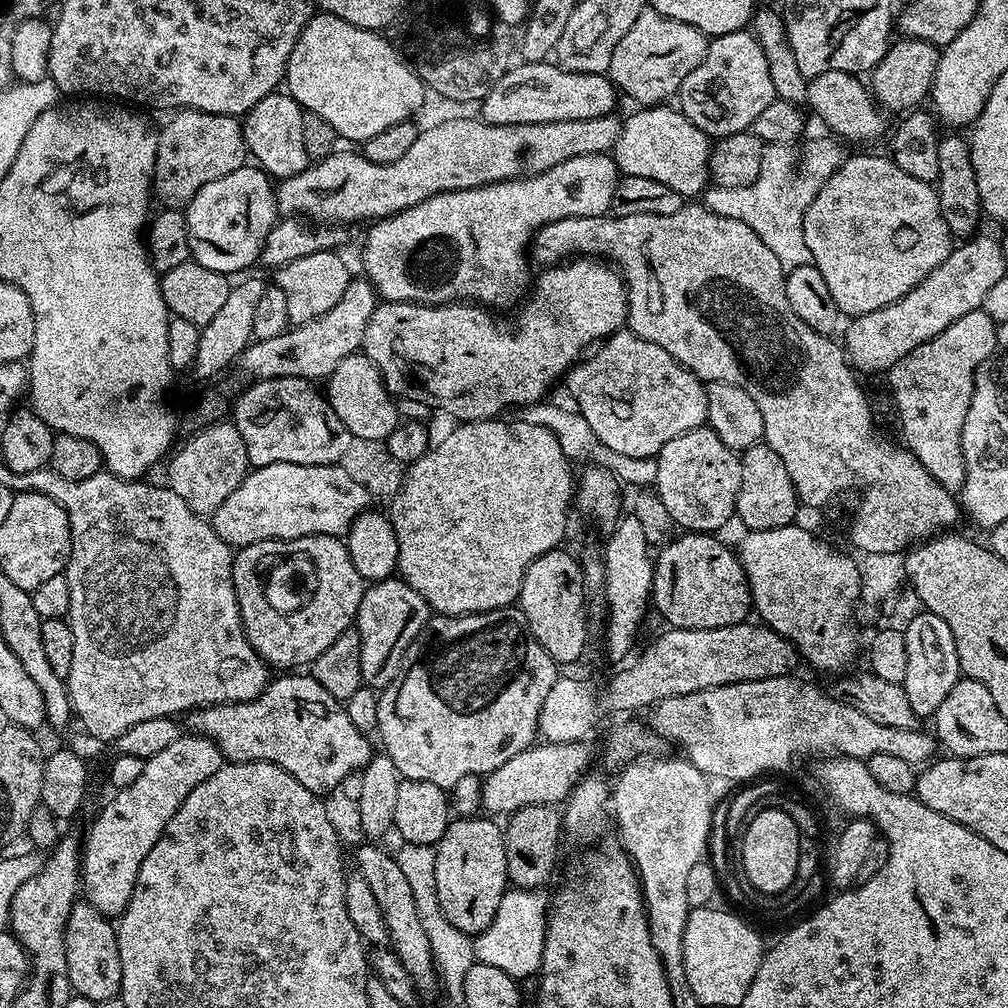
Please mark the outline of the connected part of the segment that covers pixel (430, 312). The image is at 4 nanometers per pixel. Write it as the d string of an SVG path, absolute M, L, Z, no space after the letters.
M572 258L545 267L541 271L544 273L531 281L513 328L499 324L487 307L475 302L411 304L390 300L377 303L370 322L366 322L363 355L374 362L393 397L426 402L426 406L439 411L441 408L456 422L490 420L499 417L503 408L512 408L515 404L539 404L547 397L544 395L551 390L552 383L559 376L561 379L593 345L607 340L628 323L628 288L623 275L615 267L607 268L604 264L607 263L600 258Z

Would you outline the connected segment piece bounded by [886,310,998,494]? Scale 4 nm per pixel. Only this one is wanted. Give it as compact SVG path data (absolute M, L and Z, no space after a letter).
M982 310L971 312L958 322L946 326L942 334L922 342L906 358L888 369L886 379L896 391L896 412L900 415L903 447L912 452L922 466L943 488L959 493L966 478L966 462L962 454L962 426L974 390L980 363L992 355L998 325Z

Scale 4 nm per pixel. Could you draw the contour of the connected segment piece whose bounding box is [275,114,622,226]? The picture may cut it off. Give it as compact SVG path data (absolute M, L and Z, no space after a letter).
M613 114L602 118L586 118L570 122L542 122L541 124L511 124L498 126L487 124L485 120L448 120L445 124L436 124L433 128L424 128L418 138L414 138L414 146L406 150L398 162L379 164L370 162L359 151L343 152L337 150L326 158L309 163L306 170L294 174L290 178L280 180L275 185L276 206L285 217L307 218L324 226L345 226L355 220L375 222L395 212L406 210L410 206L418 206L418 202L426 202L426 198L437 196L443 192L461 192L471 188L480 188L484 184L497 184L503 180L518 180L521 176L536 176L540 172L550 170L550 166L558 166L558 162L566 162L582 154L611 153L620 137L621 117Z

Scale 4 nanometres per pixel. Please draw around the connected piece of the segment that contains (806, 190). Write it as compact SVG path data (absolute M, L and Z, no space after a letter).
M824 134L821 140L810 141L801 150L800 156L793 145L765 144L758 178L754 178L750 186L709 187L703 193L702 203L714 214L722 214L722 218L738 218L738 222L746 222L746 226L750 226L750 230L754 230L754 234L758 234L758 238L762 238L762 242L774 250L774 258L778 258L784 269L810 264L812 255L810 246L806 246L804 215L810 202L814 202L818 190L822 190L827 182L829 173L837 172L844 165L846 151L843 147L845 148L843 143L837 142L828 134Z

